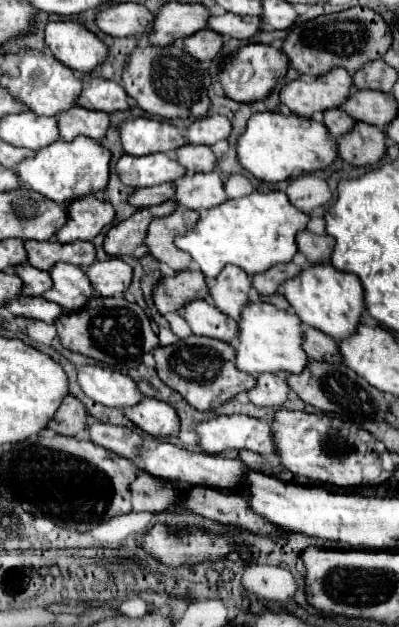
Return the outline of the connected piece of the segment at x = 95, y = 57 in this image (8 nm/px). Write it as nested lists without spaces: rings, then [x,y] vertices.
[[[50,22],[44,36],[46,46],[60,62],[82,74],[100,66],[110,52],[94,32],[76,22]]]

